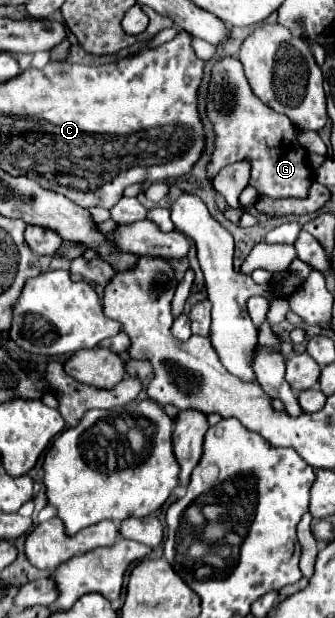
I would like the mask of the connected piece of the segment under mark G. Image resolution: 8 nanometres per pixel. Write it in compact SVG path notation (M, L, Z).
M222 56L214 62L206 88L206 116L214 128L214 152L206 164L208 178L214 178L226 164L248 160L250 186L254 186L258 194L270 198L308 196L314 172L306 162L306 148L296 140L296 126L254 96L238 58Z

